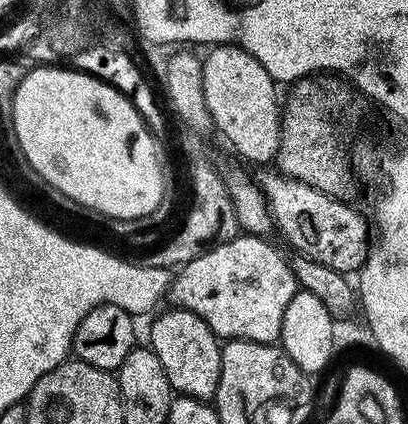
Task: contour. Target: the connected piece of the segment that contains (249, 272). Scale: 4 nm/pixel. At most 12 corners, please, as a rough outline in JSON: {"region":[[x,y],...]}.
{"region":[[240,233],[178,267],[170,301],[220,340],[278,343],[288,255]]}

